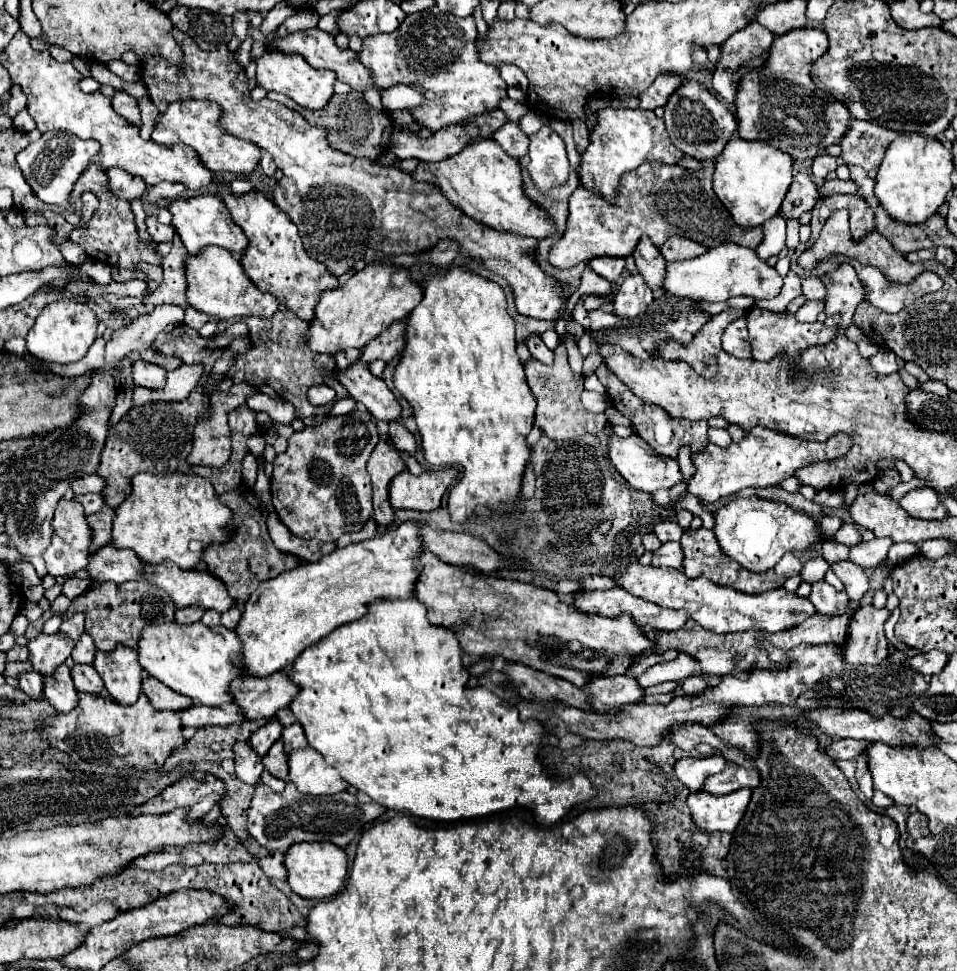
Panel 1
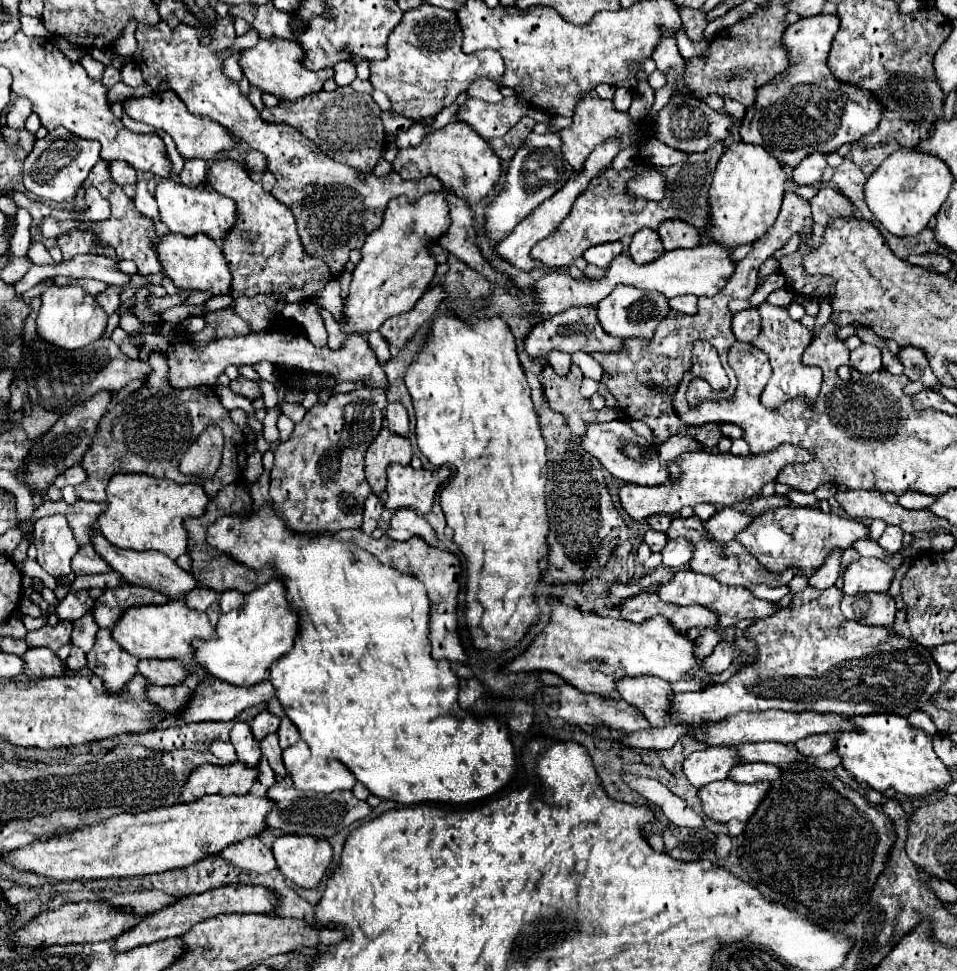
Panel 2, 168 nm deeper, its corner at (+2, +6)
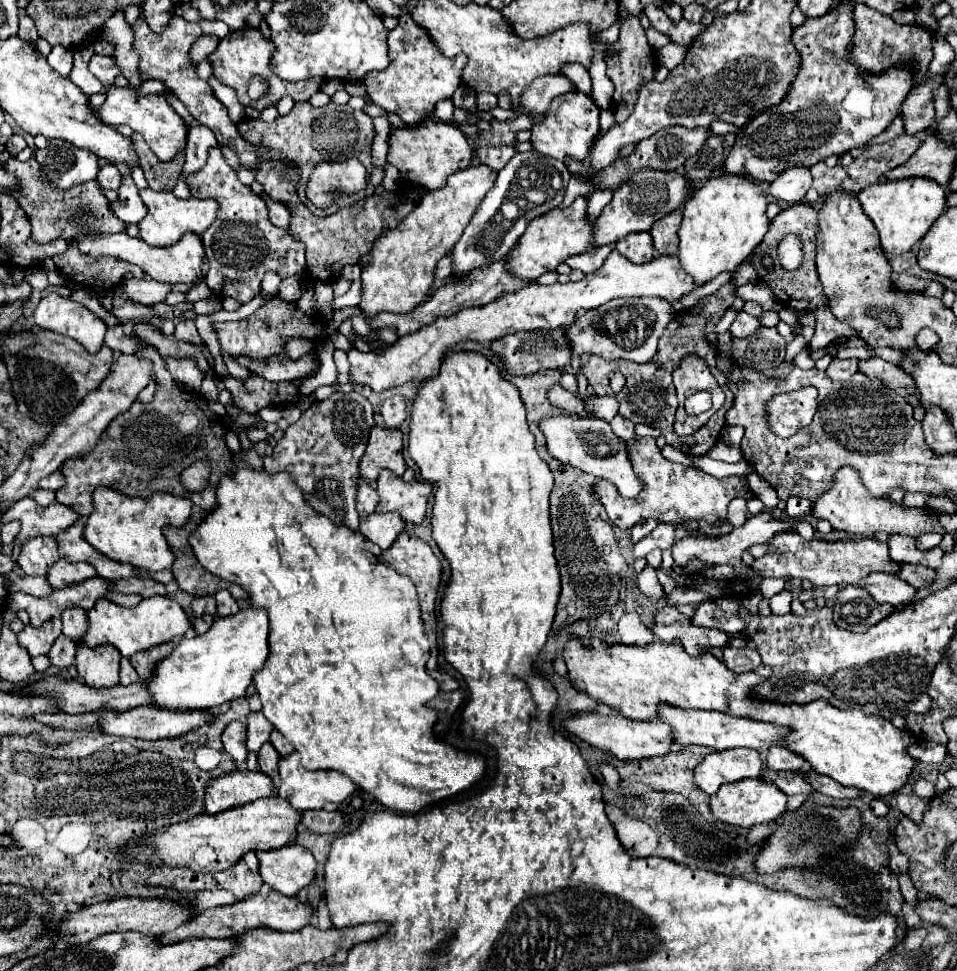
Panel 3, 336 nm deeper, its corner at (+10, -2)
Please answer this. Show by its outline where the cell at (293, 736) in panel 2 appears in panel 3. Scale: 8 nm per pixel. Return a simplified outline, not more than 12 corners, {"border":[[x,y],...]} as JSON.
{"border":[[272,732],[270,742],[280,756],[294,752],[292,744],[278,732]]}

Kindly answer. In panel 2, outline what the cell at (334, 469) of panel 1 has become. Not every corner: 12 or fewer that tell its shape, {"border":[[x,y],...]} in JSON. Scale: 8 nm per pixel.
{"border":[[370,388],[314,404],[274,450],[294,532],[360,528]]}

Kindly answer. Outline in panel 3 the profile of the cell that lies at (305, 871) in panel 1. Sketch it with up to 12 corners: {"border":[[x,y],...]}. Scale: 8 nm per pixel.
{"border":[[298,844],[258,852],[260,876],[274,892],[296,896],[316,874]]}

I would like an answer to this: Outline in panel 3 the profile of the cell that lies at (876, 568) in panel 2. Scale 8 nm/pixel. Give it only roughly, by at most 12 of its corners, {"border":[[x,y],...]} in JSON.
{"border":[[870,574],[862,586],[876,602],[898,610],[916,590],[888,574]]}

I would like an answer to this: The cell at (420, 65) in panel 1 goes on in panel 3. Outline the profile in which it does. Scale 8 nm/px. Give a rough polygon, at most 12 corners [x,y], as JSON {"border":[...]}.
{"border":[[410,14],[388,34],[390,66],[368,96],[408,126],[460,86],[446,58]]}

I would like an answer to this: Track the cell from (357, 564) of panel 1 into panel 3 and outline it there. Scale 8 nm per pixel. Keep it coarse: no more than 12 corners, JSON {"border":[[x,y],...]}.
{"border":[[246,608],[186,636],[144,688],[168,710],[246,694],[268,616]]}

